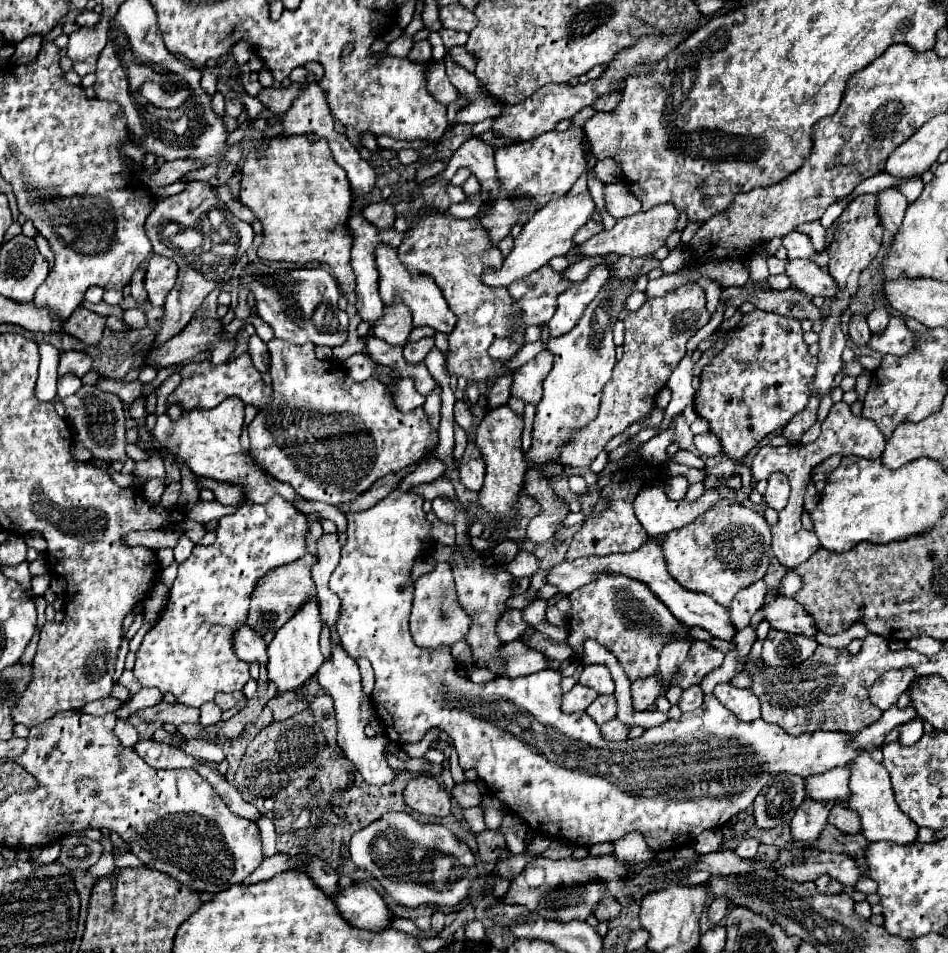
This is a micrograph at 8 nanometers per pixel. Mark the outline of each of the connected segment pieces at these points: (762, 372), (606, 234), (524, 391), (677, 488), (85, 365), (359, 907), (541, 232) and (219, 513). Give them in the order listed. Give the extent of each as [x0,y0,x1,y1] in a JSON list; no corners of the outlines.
[[695,310,817,460],[577,204,679,256],[511,350,553,406],[665,476,689,500],[59,350,93,376],[333,884,393,930],[483,192,595,286],[188,501,239,524]]

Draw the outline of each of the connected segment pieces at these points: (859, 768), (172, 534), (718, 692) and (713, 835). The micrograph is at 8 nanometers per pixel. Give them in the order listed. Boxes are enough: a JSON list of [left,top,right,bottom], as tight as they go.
[[847,752,919,844],[123,528,179,550],[713,684,761,722],[693,828,723,854]]

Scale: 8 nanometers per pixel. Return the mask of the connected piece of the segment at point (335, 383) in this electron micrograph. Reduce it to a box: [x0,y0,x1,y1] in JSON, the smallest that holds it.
[247,338,439,506]

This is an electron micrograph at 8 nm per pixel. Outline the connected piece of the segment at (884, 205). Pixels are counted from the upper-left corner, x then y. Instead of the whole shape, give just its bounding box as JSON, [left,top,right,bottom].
[877,188,907,234]

